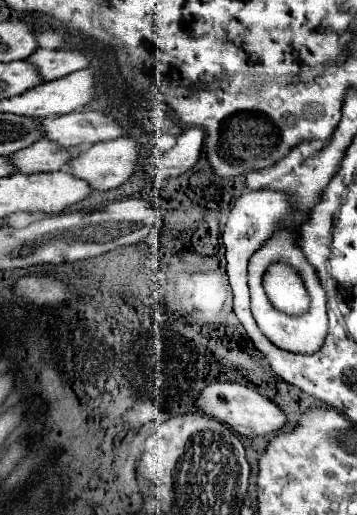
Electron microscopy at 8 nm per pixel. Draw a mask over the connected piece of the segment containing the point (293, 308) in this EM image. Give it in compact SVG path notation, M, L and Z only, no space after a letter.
M276 264L268 270L264 276L264 288L270 302L286 314L300 314L308 308L308 294L302 280L284 264Z

